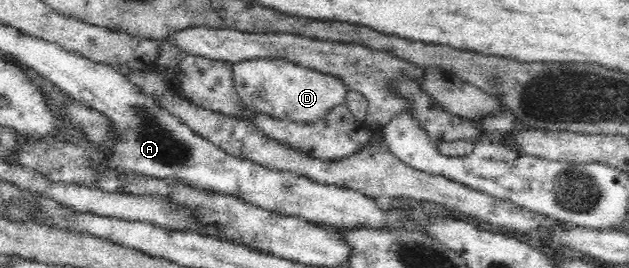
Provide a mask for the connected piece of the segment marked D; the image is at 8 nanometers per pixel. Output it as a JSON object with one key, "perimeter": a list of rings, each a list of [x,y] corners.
{"perimeter":[[[254,58],[233,63],[233,81],[243,107],[264,111],[270,117],[309,123],[322,118],[334,106],[346,104],[348,88],[336,75],[298,66],[282,58]]]}

